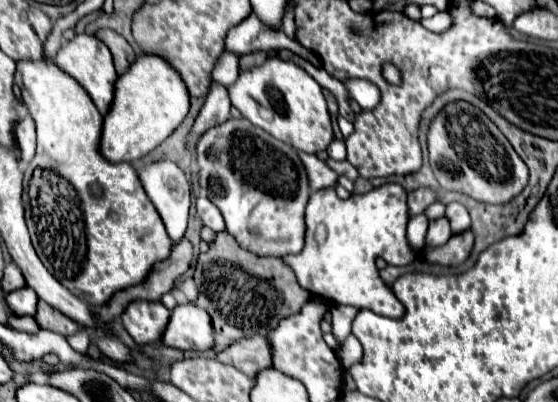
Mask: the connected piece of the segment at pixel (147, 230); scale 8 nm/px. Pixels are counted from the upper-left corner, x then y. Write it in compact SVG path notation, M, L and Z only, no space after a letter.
M42 56L42 60L20 60L16 84L22 90L22 100L28 106L38 130L38 150L24 172L26 224L34 250L38 252L42 264L46 264L46 268L54 272L54 276L58 276L70 292L84 292L88 294L84 298L90 304L102 306L114 292L134 286L138 280L142 282L154 262L168 258L172 240L166 236L162 218L158 216L154 204L150 204L150 198L146 196L132 164L110 164L99 152L102 114L94 108L88 92L46 56Z

